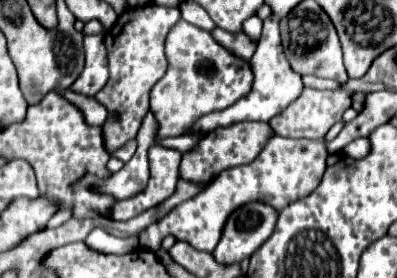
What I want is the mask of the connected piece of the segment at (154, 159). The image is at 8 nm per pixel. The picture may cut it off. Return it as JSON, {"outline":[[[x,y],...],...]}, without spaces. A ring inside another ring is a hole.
{"outline":[[[153,144],[149,148],[149,164],[151,164],[151,178],[147,188],[127,200],[115,202],[111,210],[113,220],[129,220],[131,214],[141,214],[163,200],[167,200],[175,192],[175,184],[179,180],[179,162],[183,154],[173,148],[165,148],[161,144]]]}

